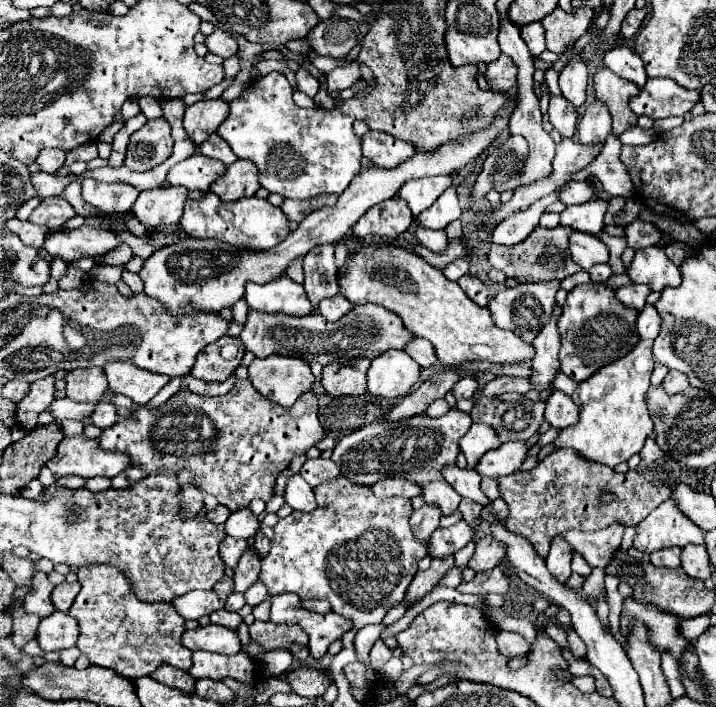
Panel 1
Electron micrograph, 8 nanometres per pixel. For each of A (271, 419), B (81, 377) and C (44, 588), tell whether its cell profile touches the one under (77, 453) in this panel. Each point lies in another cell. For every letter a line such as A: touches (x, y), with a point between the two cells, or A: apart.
A: touches (114, 450)
B: apart
C: apart

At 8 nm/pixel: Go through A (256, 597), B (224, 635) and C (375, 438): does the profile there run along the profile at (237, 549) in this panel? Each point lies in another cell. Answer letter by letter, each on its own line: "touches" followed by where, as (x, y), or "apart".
A: apart
B: apart
C: apart

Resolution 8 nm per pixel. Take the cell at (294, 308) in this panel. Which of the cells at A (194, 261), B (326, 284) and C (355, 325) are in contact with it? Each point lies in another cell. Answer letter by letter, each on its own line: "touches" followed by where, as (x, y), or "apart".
A: touches (260, 283)
B: touches (307, 297)
C: touches (280, 313)

